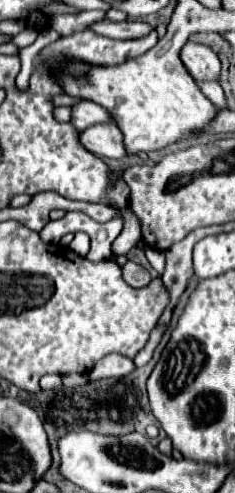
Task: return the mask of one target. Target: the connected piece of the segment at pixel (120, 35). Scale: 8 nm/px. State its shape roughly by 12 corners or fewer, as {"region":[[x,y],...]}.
{"region":[[102,20],[92,30],[116,40],[134,40],[154,30],[142,20]]}

